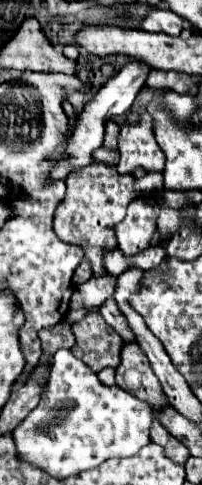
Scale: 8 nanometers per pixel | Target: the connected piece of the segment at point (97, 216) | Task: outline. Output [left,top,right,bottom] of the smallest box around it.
[54,161,164,277]

